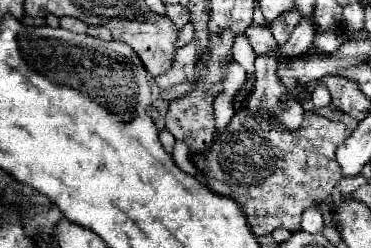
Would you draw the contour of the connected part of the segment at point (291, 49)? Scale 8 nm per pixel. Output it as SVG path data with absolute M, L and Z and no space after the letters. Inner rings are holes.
M301 19L293 29L289 41L281 45L281 53L287 57L297 57L309 51L313 47L313 31L313 25Z

